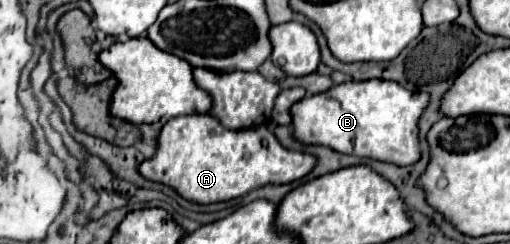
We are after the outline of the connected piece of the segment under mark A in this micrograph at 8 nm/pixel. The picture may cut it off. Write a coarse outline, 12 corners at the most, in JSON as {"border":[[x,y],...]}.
{"border":[[168,120],[138,172],[198,204],[306,176],[266,124]]}

